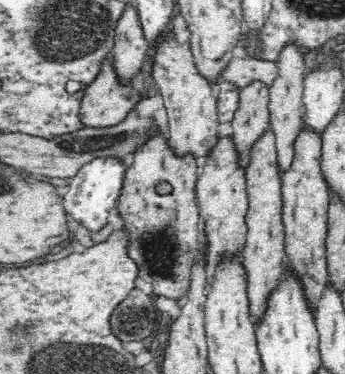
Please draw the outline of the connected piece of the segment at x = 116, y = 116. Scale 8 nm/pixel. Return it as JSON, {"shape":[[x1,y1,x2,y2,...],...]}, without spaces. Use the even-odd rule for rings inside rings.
{"shape":[[112,64,106,66,102,72,96,78,96,82,92,86,88,86,79,111,79,120,84,127,89,129,107,129,120,125,128,117,134,106,138,104,138,100,140,100,140,97,133,93,131,87,122,89,121,86,117,85,116,74,113,73]]}

